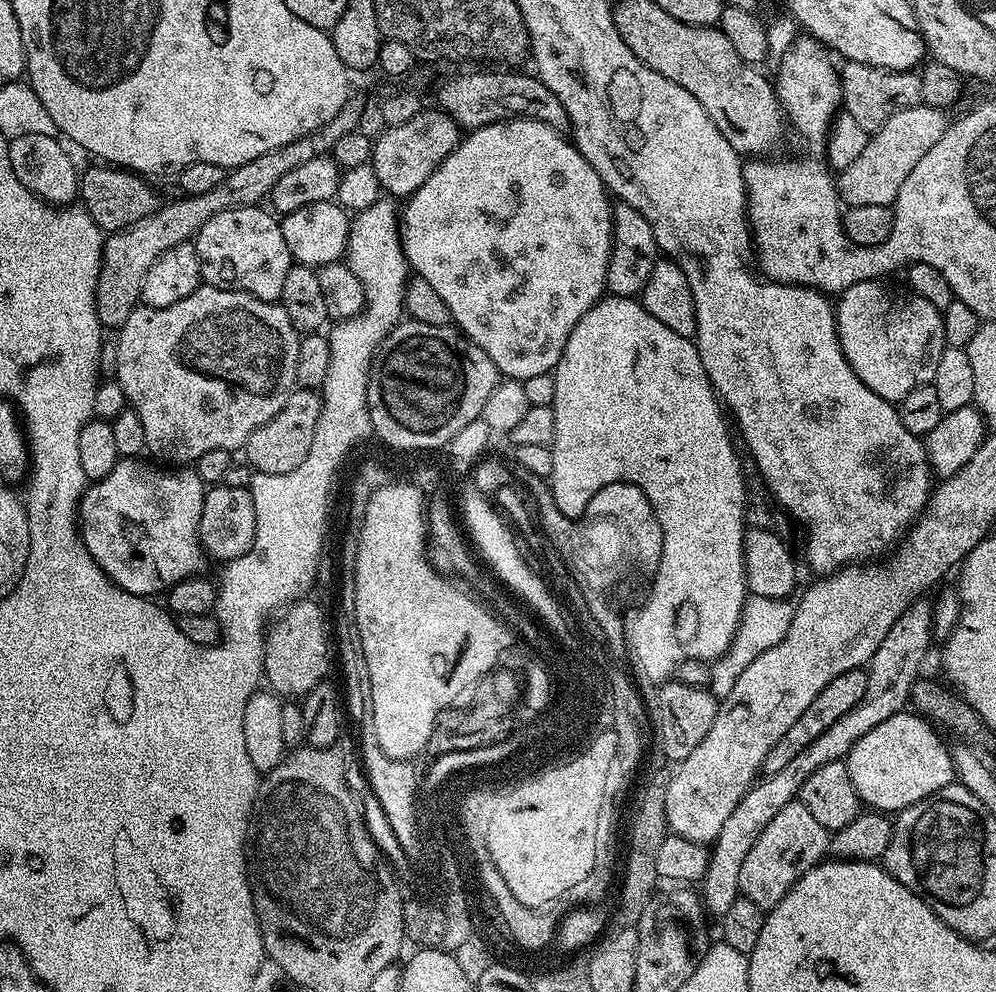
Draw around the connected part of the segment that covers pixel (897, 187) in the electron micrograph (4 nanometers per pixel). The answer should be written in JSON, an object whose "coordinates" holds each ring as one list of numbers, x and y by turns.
{"coordinates":[[923,102,891,112,884,125,869,135,862,154,858,154,858,158,835,177,839,199,848,208,895,205,900,198,902,182,913,179,926,150,946,134,950,127,948,114,943,108,932,108]]}

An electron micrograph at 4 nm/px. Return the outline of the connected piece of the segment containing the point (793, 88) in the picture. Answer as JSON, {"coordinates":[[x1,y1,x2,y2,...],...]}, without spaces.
{"coordinates":[[807,34,797,35,796,40,783,56,779,57,780,69,774,75,776,97,789,125,792,124,812,144,823,145,842,108,840,74,833,57,821,41]]}

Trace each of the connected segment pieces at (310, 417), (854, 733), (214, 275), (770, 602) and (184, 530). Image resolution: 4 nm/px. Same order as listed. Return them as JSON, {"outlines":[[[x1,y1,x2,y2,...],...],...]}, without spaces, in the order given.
{"outlines":[[[297,387,286,398,286,406,282,406,282,410,278,410,270,422,258,426,258,430,250,434,242,449,242,455,245,456,243,459,262,474,290,474,290,470,302,466,306,454,310,454,310,442,314,442,321,403,319,391]],[[923,596,912,603,890,628,888,639,882,642,882,646,878,646,878,650,874,650,874,658,866,666,866,690,859,702,849,712,842,714,842,718,838,718,834,726,822,730,822,734,818,734,818,738,814,738,810,746,794,754,794,758,790,758,790,762,786,762,782,770,769,772,763,778,757,779,748,793,740,799,738,806,734,806,730,818,726,818,722,830,718,830,715,840,710,845,708,865,698,888,705,913,709,917,722,918,726,910,734,906,734,902,740,896,738,874,742,871,742,862,746,862,746,854,750,854,750,846,758,842,762,830,770,826,774,814,778,814,782,806,799,797,806,778,814,770,826,766,826,762,844,760,849,750,858,742,858,738,870,734,874,726,886,722,886,718,894,718,894,714,909,707,912,686,918,678,916,674,920,670,924,655,928,652,930,640,932,641,932,613,931,599]],[[260,206,222,210,222,214,214,214,214,218,200,228,194,243,203,283,245,292,259,300,279,301,286,274,294,267,294,261,280,229,280,220,271,211,264,210]],[[749,595,745,599,744,609,740,615,740,625,736,628,730,646,711,665,710,691,713,696,722,698,726,694,730,694,730,689,734,686,738,674,742,674,742,670,746,670,746,666,750,666,750,662,754,662,754,658,758,658,758,654,766,654,766,650,770,650,770,646,778,646,778,642,782,642,782,638,786,638,786,630,790,630,790,621,794,619,795,609,795,603,788,598]],[[122,458,114,470,106,474,106,478,89,483,80,500,78,527,80,538,86,550,90,550,94,562,98,562,100,569,119,588,135,596,152,598,155,592,163,593,186,577,201,571,200,563,206,560,206,553,200,546,206,486,191,467,165,470,163,467,151,468,147,462,144,458]]]}

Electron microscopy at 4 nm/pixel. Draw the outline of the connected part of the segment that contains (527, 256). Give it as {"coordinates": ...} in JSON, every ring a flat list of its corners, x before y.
{"coordinates":[[523,118,499,120,481,128,473,128,434,170,434,174,430,174,430,178,426,178,426,182,422,182,422,186,418,186,418,190,407,197,403,204,398,223,404,259,408,261,409,269,415,275,426,278,438,298,446,302,446,310,450,310,452,315,452,324,478,347,486,350,486,354,490,354,490,362,494,362,501,377,524,381,526,378,534,378,534,374,552,372,562,358,570,330,574,330,582,314,586,314,586,310,593,308,605,295,606,270,612,257,613,201,598,170,594,170,594,166,582,158,571,139,563,131,537,120]]}

